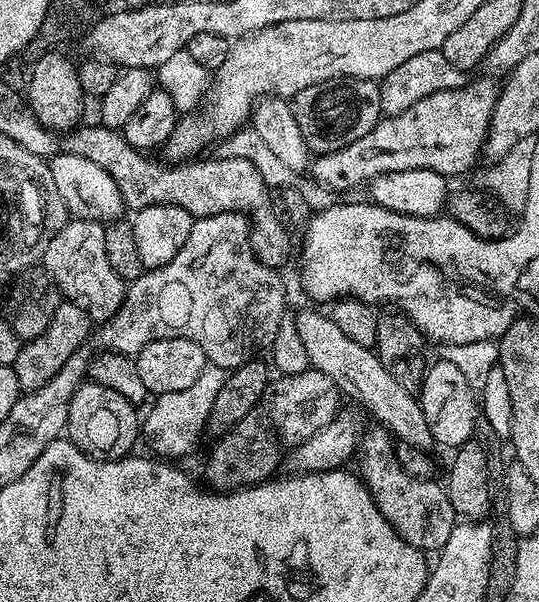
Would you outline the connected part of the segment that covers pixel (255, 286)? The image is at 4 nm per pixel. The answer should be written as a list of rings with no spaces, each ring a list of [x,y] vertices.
[[[235,210],[227,212],[219,212],[212,214],[206,218],[198,218],[191,228],[191,236],[187,236],[187,241],[183,243],[183,248],[179,248],[179,252],[175,252],[175,256],[171,256],[169,262],[163,262],[154,265],[152,268],[146,269],[137,279],[130,281],[125,288],[125,299],[120,308],[115,312],[115,316],[111,316],[107,321],[100,323],[95,330],[95,338],[97,334],[97,342],[102,351],[112,352],[114,354],[128,354],[135,356],[147,344],[151,344],[160,338],[190,338],[195,340],[195,344],[199,344],[205,353],[206,363],[217,366],[226,372],[234,370],[237,366],[242,366],[245,362],[250,361],[254,357],[253,354],[260,346],[268,347],[272,343],[275,332],[279,332],[279,324],[281,319],[286,315],[285,310],[285,286],[281,283],[281,278],[276,269],[272,266],[264,266],[262,262],[258,262],[253,247],[249,244],[249,232],[251,223],[246,215],[238,214]]]

